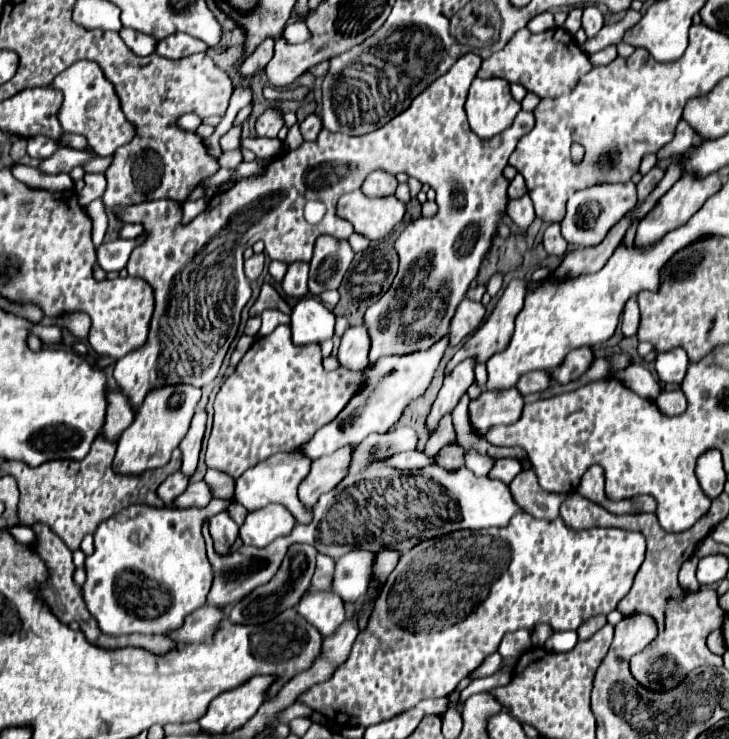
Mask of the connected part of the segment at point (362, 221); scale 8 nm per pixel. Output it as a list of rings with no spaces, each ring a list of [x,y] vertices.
[[[362,191],[344,195],[336,205],[336,215],[350,221],[354,233],[364,235],[370,241],[384,239],[404,217],[406,205],[394,195],[390,197],[366,197]]]

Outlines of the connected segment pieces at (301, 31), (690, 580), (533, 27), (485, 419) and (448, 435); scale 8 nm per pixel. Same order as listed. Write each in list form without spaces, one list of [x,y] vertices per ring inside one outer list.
[[[295,22],[284,30],[284,37],[288,37],[291,43],[302,43],[308,40],[308,28],[305,22]]]
[[[692,557],[688,561],[684,561],[684,565],[680,565],[680,571],[678,571],[678,583],[682,589],[686,591],[698,591],[700,583],[696,581],[694,573],[696,573],[696,563],[698,563],[698,557]]]
[[[550,12],[536,15],[536,17],[534,17],[526,27],[532,33],[540,33],[548,29],[553,29],[556,27],[554,23],[554,15]]]
[[[484,389],[480,397],[472,399],[468,405],[468,419],[478,437],[486,437],[486,433],[494,425],[510,425],[518,421],[522,413],[522,395],[518,389],[502,389],[490,391]]]
[[[446,413],[446,415],[444,415],[444,419],[440,419],[438,429],[436,429],[436,431],[434,431],[434,435],[430,437],[430,441],[426,443],[424,453],[434,457],[442,447],[452,445],[452,443],[456,443],[456,431],[454,431],[454,425],[452,425],[452,415],[450,415],[450,413]]]

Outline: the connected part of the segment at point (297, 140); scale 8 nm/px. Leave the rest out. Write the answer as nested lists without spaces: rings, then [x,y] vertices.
[[[296,123],[296,125],[292,125],[292,127],[288,129],[288,137],[286,137],[286,141],[284,141],[284,149],[290,151],[290,149],[298,149],[300,145],[302,145],[302,135],[300,135],[298,123]]]

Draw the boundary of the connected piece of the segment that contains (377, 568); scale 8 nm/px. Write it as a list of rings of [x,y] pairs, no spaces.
[[[383,549],[382,553],[378,553],[378,565],[374,565],[374,577],[378,579],[380,585],[386,583],[388,575],[398,565],[398,559],[400,559],[400,553],[396,550]]]

